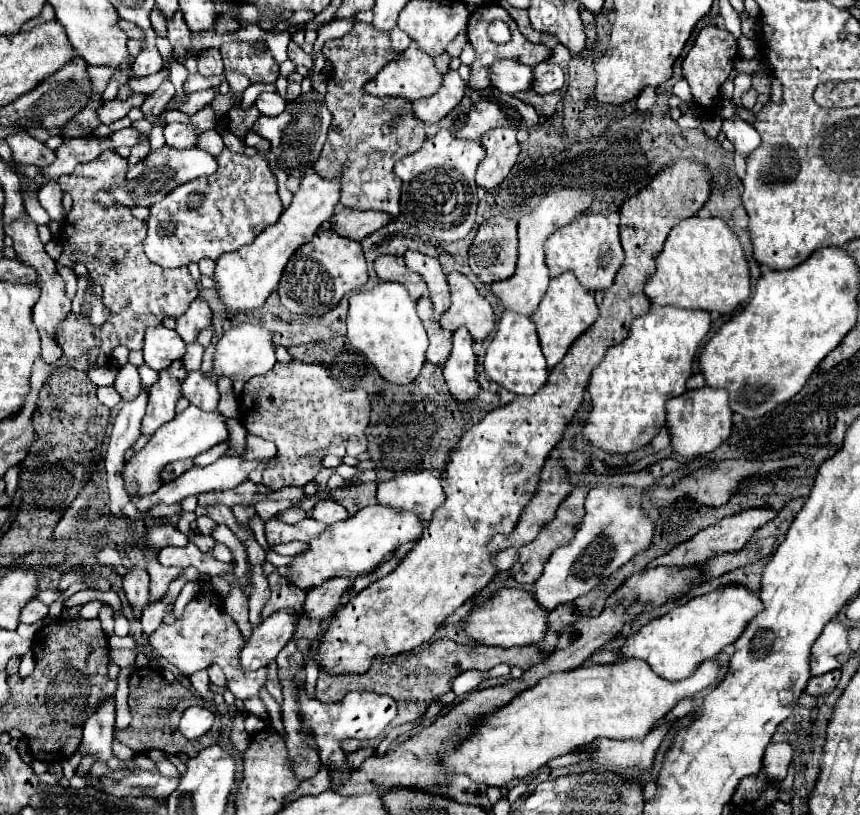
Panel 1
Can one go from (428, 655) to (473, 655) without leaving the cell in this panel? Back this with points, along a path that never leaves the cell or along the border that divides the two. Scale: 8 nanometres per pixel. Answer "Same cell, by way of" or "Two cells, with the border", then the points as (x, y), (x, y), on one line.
Same cell, by way of (451, 657)

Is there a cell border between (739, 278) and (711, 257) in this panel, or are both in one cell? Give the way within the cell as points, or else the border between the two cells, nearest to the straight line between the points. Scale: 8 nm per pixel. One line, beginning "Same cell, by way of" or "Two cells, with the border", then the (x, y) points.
Same cell, by way of (730, 282)

